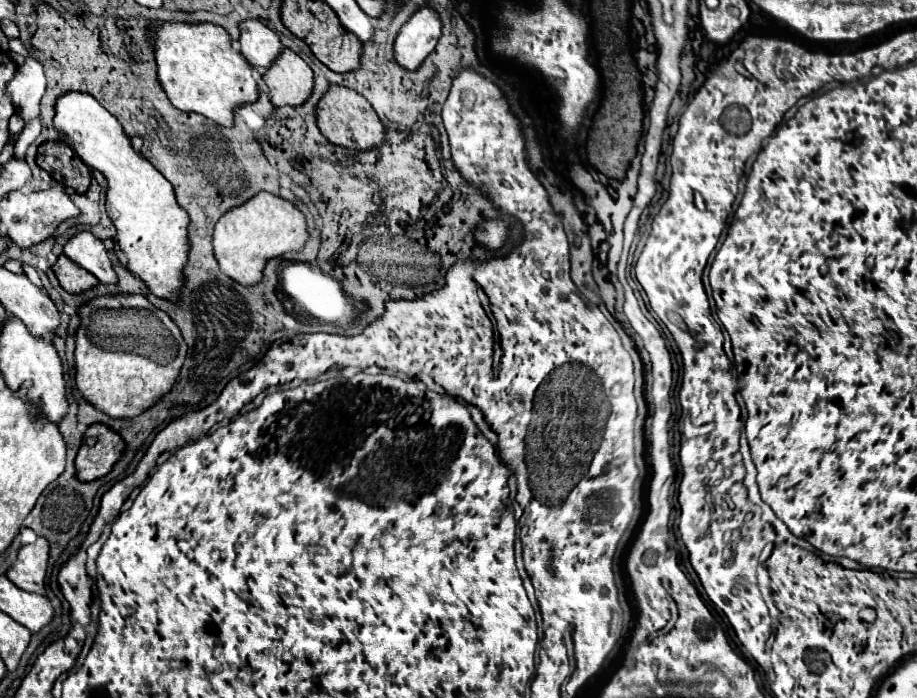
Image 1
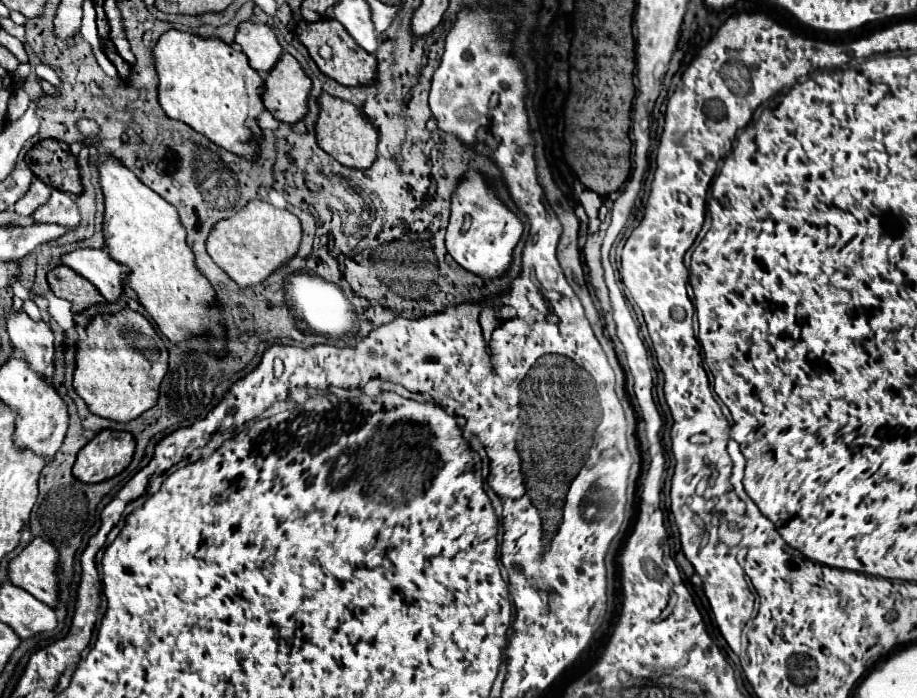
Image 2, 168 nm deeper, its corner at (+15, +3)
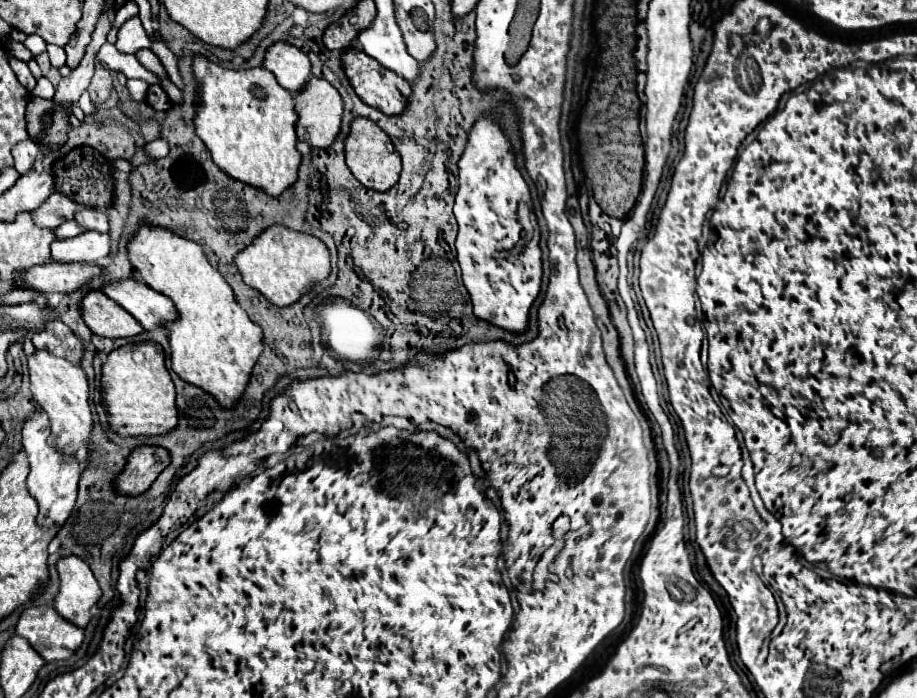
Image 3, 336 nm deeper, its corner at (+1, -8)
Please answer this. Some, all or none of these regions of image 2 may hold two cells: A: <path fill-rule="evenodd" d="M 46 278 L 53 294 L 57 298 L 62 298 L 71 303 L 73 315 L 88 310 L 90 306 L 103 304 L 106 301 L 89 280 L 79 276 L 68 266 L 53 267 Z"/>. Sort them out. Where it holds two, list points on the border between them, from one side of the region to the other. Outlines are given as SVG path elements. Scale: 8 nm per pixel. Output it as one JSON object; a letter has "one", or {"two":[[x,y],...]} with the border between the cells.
{"A":"one"}

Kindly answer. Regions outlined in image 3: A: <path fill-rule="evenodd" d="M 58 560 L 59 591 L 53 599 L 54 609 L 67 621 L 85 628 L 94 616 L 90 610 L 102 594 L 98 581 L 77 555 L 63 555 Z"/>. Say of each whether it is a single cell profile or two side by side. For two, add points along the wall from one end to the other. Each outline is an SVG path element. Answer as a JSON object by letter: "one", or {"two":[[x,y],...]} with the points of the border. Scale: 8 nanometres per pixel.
{"A":"one"}

